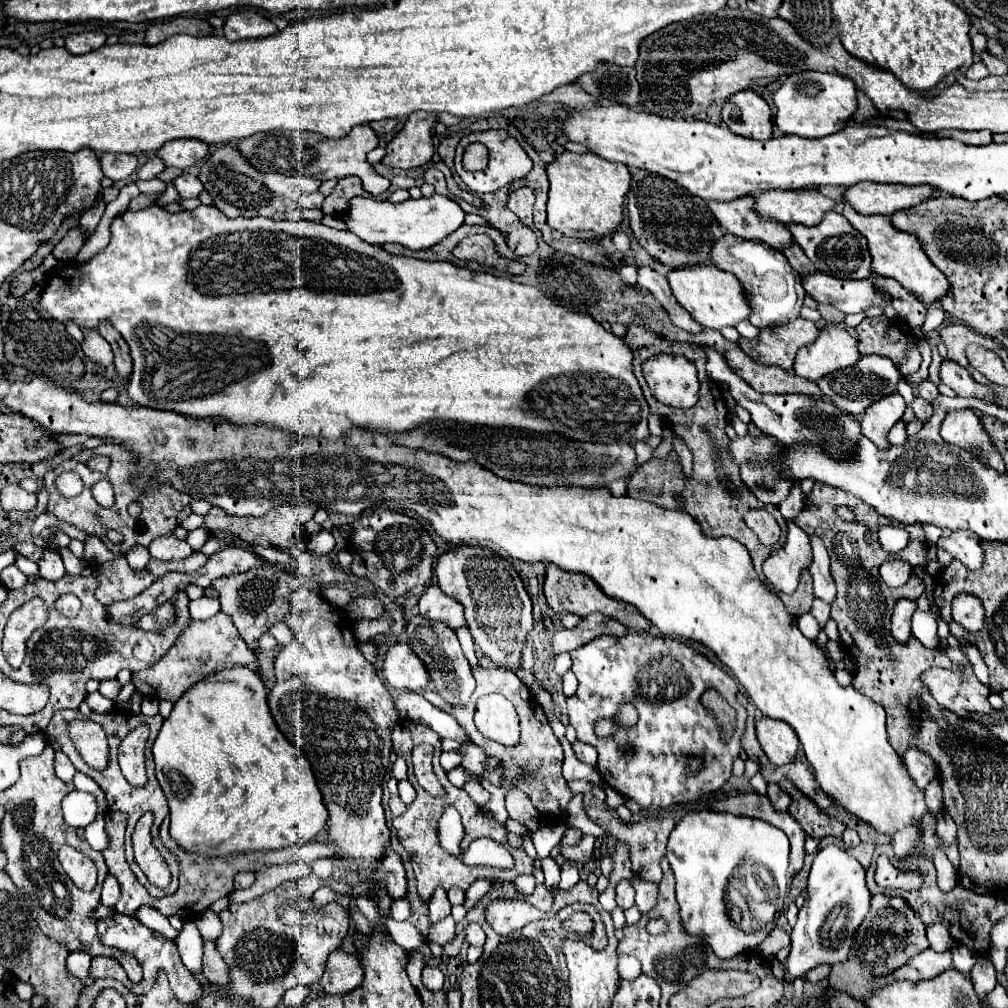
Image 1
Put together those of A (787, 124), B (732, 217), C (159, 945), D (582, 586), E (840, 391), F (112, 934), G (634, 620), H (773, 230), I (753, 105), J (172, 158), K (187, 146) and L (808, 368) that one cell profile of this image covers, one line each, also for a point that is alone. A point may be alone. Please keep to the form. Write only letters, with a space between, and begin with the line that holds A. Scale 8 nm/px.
A
B H
C F
D G
E
I
J K
L

